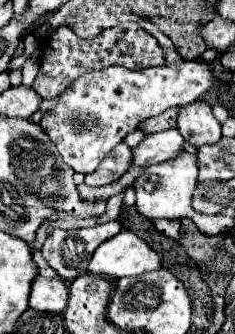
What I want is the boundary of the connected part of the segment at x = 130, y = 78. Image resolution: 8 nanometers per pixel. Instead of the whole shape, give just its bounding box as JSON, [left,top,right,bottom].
[41,60,217,172]

